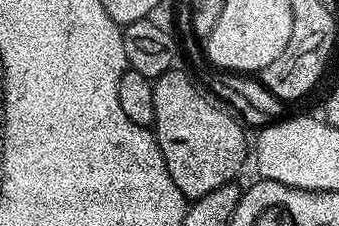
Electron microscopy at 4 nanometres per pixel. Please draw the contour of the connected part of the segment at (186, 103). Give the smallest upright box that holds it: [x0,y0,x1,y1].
[151,68,246,200]

